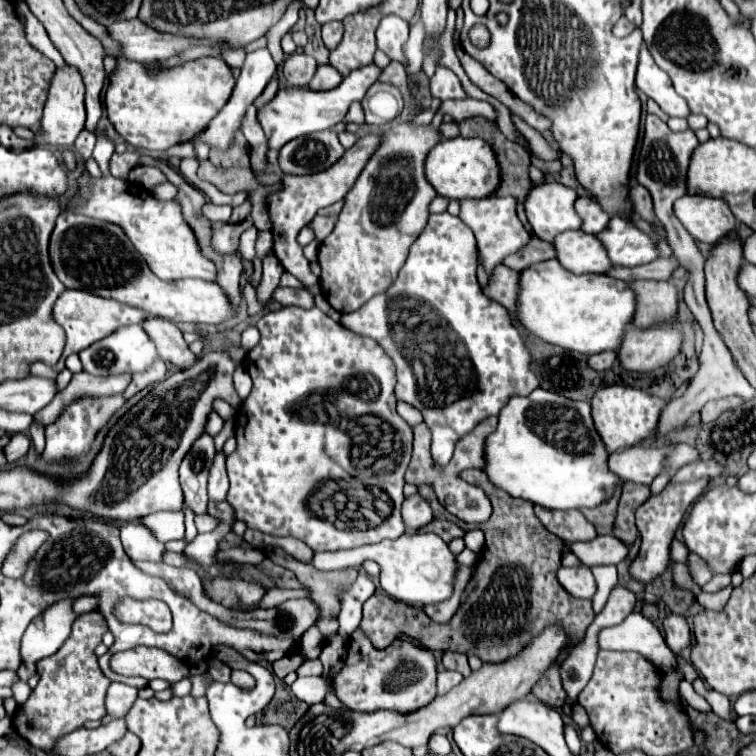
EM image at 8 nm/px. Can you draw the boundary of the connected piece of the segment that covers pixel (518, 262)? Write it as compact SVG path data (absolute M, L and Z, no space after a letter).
M530 238L530 242L524 246L524 250L520 250L520 252L514 252L512 256L506 256L504 258L504 264L508 266L508 268L512 268L512 270L516 270L516 272L520 272L520 270L524 270L524 268L528 268L528 266L532 266L532 264L536 264L536 262L544 262L544 260L550 260L550 258L554 258L556 254L554 254L554 248L548 244L548 242L544 242L544 240L540 240L540 238Z

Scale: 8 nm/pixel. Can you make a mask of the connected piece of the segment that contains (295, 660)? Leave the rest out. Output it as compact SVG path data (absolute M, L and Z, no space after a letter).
M286 654L284 658L280 658L280 660L276 660L274 662L274 674L278 676L278 678L284 678L288 672L292 672L292 670L298 670L298 666L302 664L302 656L300 654Z

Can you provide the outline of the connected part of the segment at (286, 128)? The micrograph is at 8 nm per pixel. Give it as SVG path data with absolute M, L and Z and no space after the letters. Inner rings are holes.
M370 64L370 66L364 66L364 68L348 74L342 80L342 84L334 90L314 92L310 88L294 88L294 86L280 88L276 92L276 96L258 110L258 122L268 138L268 150L280 150L286 142L290 142L298 136L306 136L310 132L320 132L320 130L340 124L348 112L350 102L362 100L366 94L364 90L368 90L378 80L378 76L380 76L380 68Z

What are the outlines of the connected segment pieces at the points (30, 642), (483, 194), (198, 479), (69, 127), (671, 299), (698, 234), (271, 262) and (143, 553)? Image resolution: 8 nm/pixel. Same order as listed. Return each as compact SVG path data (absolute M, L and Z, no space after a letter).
M60 600L60 604L52 604L52 608L46 608L42 612L42 616L36 616L36 620L32 620L32 624L28 626L28 630L22 638L22 660L24 662L36 662L40 658L46 658L46 656L54 654L68 640L72 624L76 620L72 604L74 604L74 600Z
M462 138L438 142L426 158L426 176L436 192L450 200L482 200L492 196L500 186L500 164L490 144L482 138Z
M206 432L198 436L188 454L180 464L180 484L184 490L184 502L194 510L194 514L204 514L208 504L206 482L208 470L214 460L214 438Z
M72 66L56 68L52 80L50 80L50 92L48 100L44 104L44 116L42 116L42 132L36 136L36 142L50 142L60 148L72 148L76 136L84 128L86 110L84 110L84 82L80 72Z
M634 280L630 282L630 288L636 292L636 320L632 320L634 328L650 328L676 314L678 296L674 284Z
M682 196L674 202L674 214L694 240L706 244L716 244L738 226L728 204L708 196Z
M264 256L264 272L262 272L260 288L256 290L256 296L262 302L262 306L266 306L266 302L270 300L282 272L284 272L284 268L278 264L278 260L274 256Z
M126 522L120 528L120 538L122 538L124 550L132 560L148 560L148 562L162 560L164 544L156 542L150 534L152 532L146 530L140 522Z

